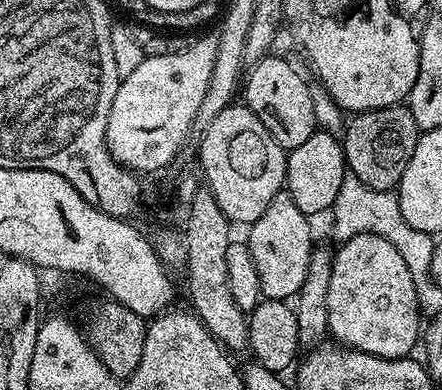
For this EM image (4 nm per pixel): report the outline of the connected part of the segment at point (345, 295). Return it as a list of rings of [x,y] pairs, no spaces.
[[[370,233],[342,241],[339,248],[333,254],[331,287],[327,287],[325,304],[327,326],[337,336],[334,338],[348,348],[376,357],[408,358],[413,344],[418,344],[422,336],[423,314],[403,255],[387,239]]]

